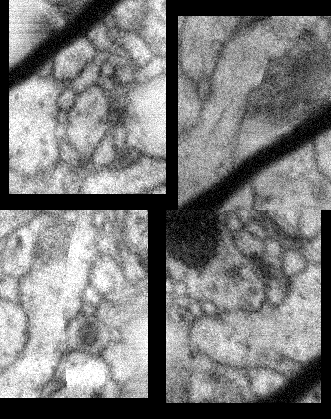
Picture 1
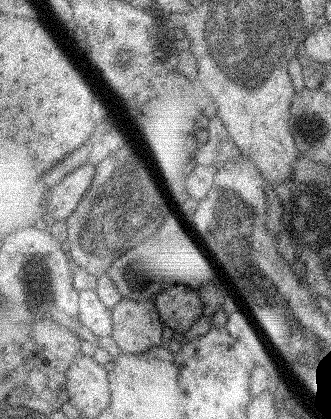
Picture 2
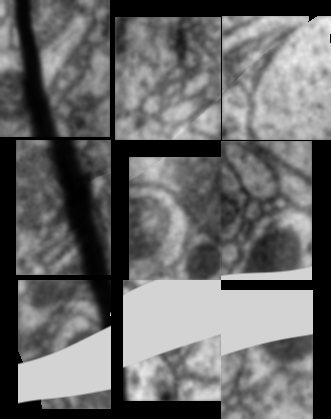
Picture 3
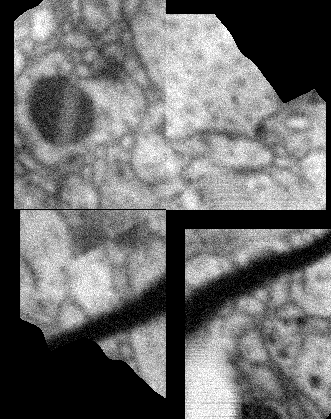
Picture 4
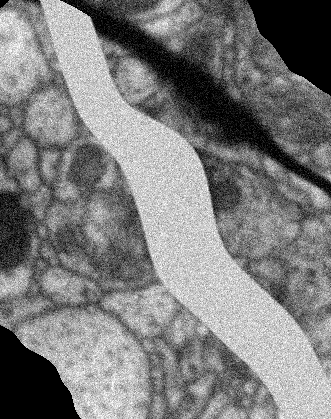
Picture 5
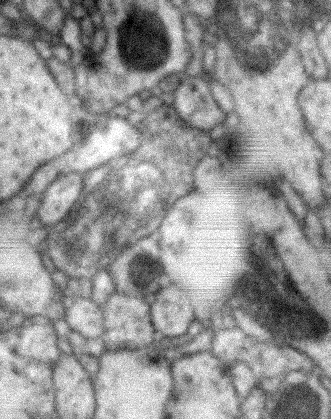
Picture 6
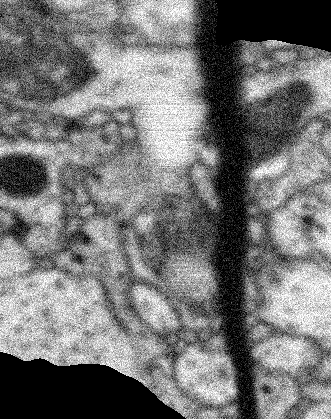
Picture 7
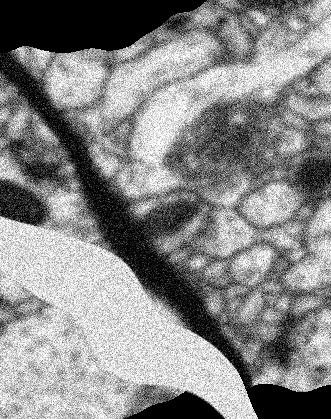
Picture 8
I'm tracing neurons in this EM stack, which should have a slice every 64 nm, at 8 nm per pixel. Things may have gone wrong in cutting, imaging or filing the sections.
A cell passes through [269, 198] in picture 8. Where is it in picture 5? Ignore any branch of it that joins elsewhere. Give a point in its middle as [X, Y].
[136, 79]

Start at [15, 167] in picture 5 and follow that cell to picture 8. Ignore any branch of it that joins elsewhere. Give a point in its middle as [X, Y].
[251, 267]

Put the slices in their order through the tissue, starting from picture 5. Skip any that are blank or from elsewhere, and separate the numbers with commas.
5, 3, 2, 7, 6, 4, 1, 8

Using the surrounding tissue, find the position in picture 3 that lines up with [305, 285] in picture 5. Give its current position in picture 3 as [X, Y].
[148, 65]

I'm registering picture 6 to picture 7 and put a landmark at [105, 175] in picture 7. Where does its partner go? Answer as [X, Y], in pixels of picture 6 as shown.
[170, 121]

